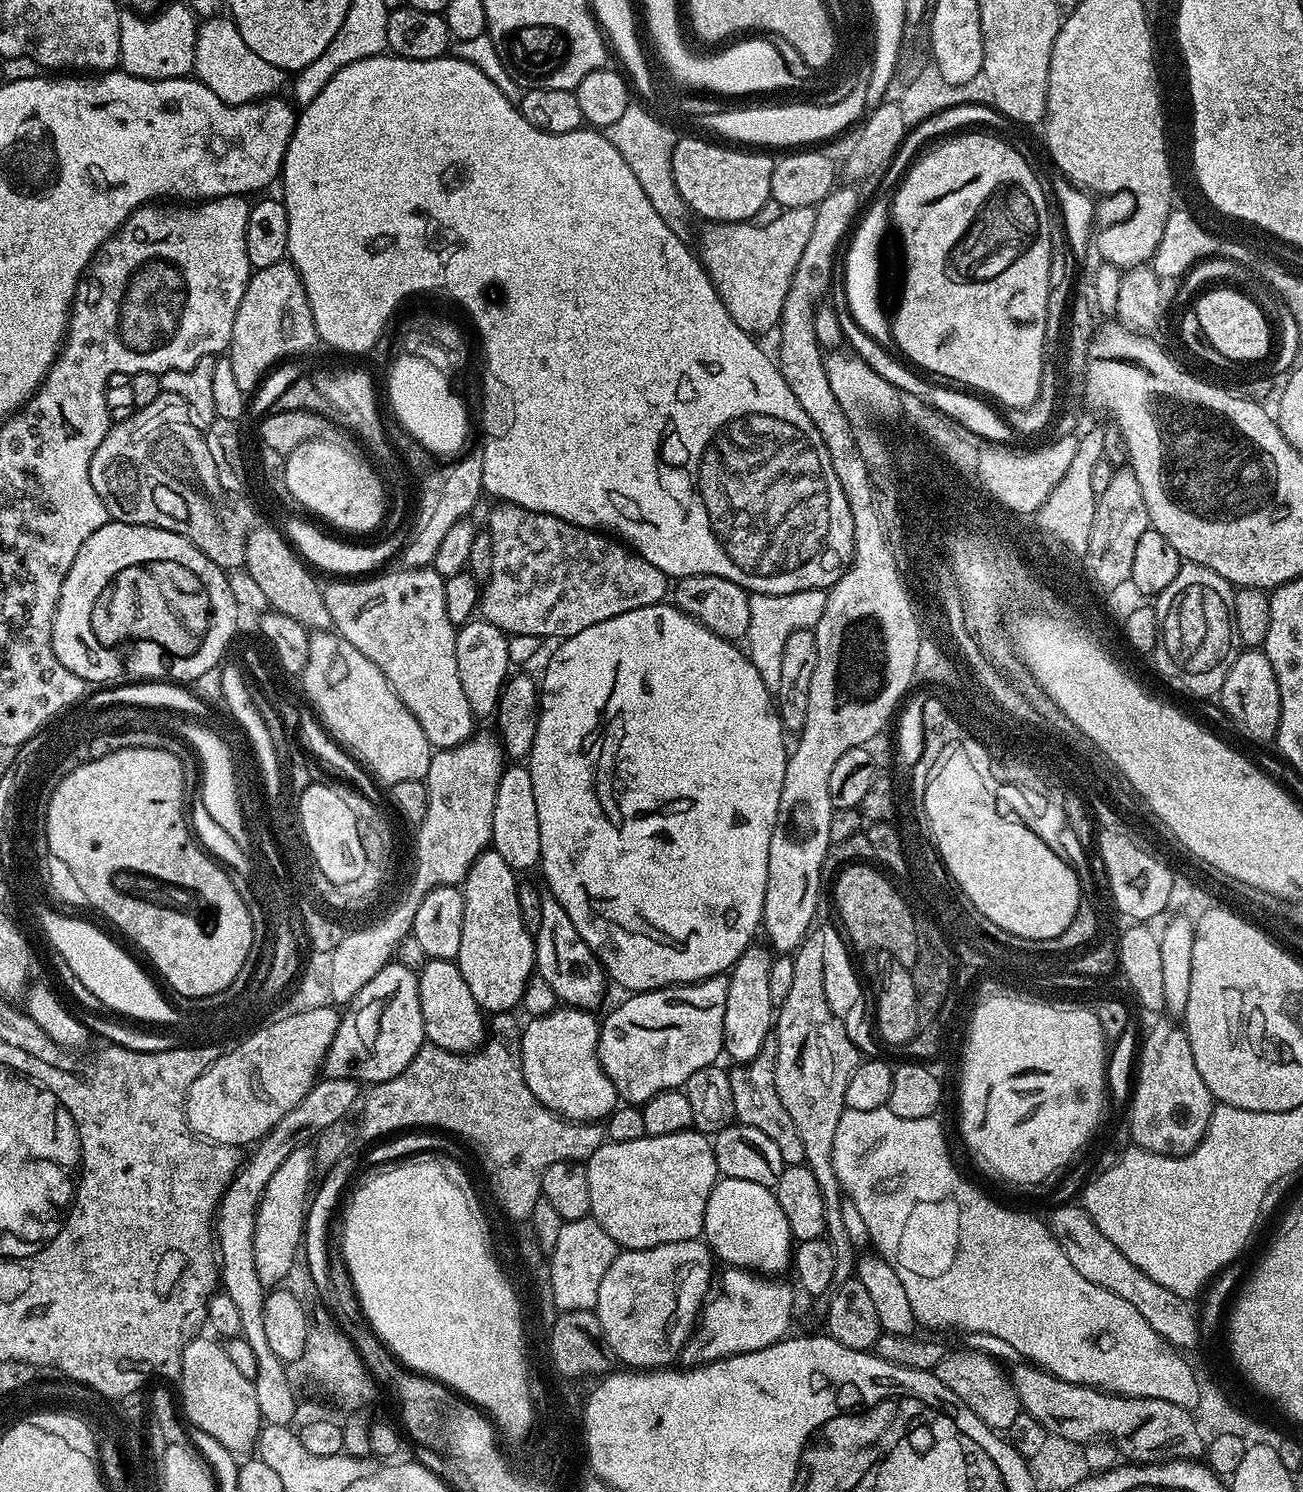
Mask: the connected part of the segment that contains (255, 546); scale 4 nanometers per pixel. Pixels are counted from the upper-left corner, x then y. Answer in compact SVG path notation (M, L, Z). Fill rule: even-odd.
M272 526L258 527L248 533L244 568L258 582L262 594L266 594L269 605L275 611L300 622L309 630L332 628L330 610L326 610L324 589L311 576L309 565L298 555L296 549Z

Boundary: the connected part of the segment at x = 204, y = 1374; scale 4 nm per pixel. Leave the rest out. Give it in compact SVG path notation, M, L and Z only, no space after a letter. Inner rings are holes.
M204 1339L191 1340L184 1346L182 1366L178 1373L178 1400L183 1415L191 1427L206 1430L210 1438L218 1438L227 1452L251 1453L259 1441L262 1427L256 1385L234 1367L234 1362L230 1362L223 1343Z

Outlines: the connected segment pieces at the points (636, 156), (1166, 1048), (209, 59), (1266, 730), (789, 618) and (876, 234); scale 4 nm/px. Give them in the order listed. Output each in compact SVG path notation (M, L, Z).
M630 102L625 113L618 118L617 122L612 122L605 128L605 136L610 144L618 150L618 154L626 160L627 166L641 183L646 198L650 199L650 203L657 211L658 216L662 218L662 222L665 222L674 234L687 241L691 237L690 226L687 223L690 209L678 194L672 170L673 150L679 140L679 135L650 114L645 105L638 104Z
M1166 1018L1161 1019L1156 1028L1147 1031L1143 1037L1142 1047L1138 1052L1138 1067L1134 1072L1134 1091L1130 1096L1130 1105L1132 1104L1132 1113L1126 1117L1126 1123L1131 1132L1131 1143L1137 1148L1145 1148L1154 1154L1162 1154L1163 1156L1184 1156L1187 1152L1192 1152L1198 1146L1198 1142L1202 1142L1202 1138L1208 1129L1208 1123L1212 1117L1212 1109L1214 1101L1210 1090L1206 1086L1206 1082L1202 1082L1202 1074L1198 1074L1198 1066L1194 1066L1194 1050L1190 1050L1190 1042L1188 1041L1188 1034L1184 1031L1183 1027L1171 1024Z
M224 16L209 17L197 27L193 73L228 105L244 105L279 93L276 91L288 80L283 69L271 65L251 50L236 24Z
M1260 648L1240 650L1218 695L1224 712L1252 740L1275 741L1280 721L1280 691L1274 666Z
M823 588L802 590L794 594L766 594L758 592L750 595L750 626L746 637L746 655L754 670L762 674L769 690L775 690L781 681L782 650L786 640L796 630L815 629L822 610L826 610L827 591Z
M887 197L876 199L872 206L861 215L851 237L848 248L848 264L844 268L844 289L848 309L855 322L884 347L891 345L892 329L889 313L884 308L884 256L890 232L891 205Z

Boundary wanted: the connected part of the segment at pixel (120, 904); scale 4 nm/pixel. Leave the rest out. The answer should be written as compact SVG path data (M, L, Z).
M130 748L117 752L110 752L97 760L88 760L78 766L72 773L66 774L56 784L53 796L49 800L48 817L46 818L46 834L52 841L52 848L61 860L67 860L72 865L72 872L83 885L83 890L92 900L89 909L100 911L116 928L121 928L146 955L152 959L152 964L164 975L164 980L180 996L186 998L218 995L230 986L239 971L247 962L247 955L251 948L252 930L251 918L247 912L246 903L239 896L236 881L215 859L207 856L209 853L194 839L194 832L190 827L189 817L186 815L186 769L185 765L172 753L160 749Z

